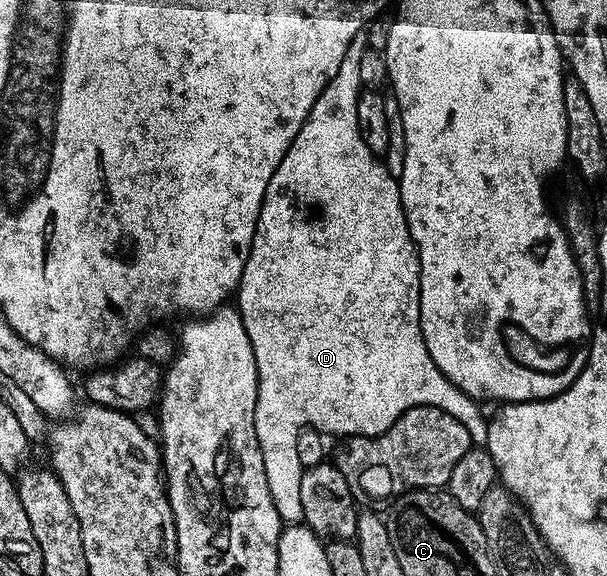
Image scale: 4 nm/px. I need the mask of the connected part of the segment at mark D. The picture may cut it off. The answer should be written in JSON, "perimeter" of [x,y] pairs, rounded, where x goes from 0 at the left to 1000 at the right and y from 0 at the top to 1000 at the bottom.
{"perimeter":[[[595,59],[583,66],[583,73],[577,73],[577,87],[570,87],[570,101],[563,101],[557,128],[550,128],[530,163],[524,163],[504,212],[498,212],[498,226],[491,226],[478,260],[471,260],[458,295],[451,295],[451,309],[445,309],[445,323],[438,323],[438,337],[432,344],[432,365],[425,372],[405,469],[399,469],[392,502],[395,550],[405,566],[405,580],[412,587],[425,642],[425,698],[418,712],[418,740],[425,753],[425,774],[432,781],[432,802],[438,809],[438,837],[445,837],[451,878],[470,911],[501,908],[498,823],[502,813],[498,802],[491,802],[491,753],[504,743],[517,743],[542,759],[626,757],[643,747],[643,740],[649,740],[649,733],[656,733],[656,726],[662,726],[669,712],[689,705],[715,705],[722,712],[735,712],[735,719],[748,719],[748,726],[755,726],[755,733],[768,740],[779,773],[797,774],[804,769],[807,729],[802,720],[797,724],[797,715],[791,710],[796,707],[755,670],[748,670],[748,663],[741,663],[741,656],[735,656],[735,649],[728,649],[728,642],[715,635],[715,622],[708,622],[708,608],[702,608],[692,564],[692,450],[669,385],[659,342],[659,316],[643,302],[631,276],[616,269],[610,253],[596,247],[596,233],[590,233],[590,170],[596,158],[591,109],[598,90],[610,83],[603,64],[605,61]]]}

